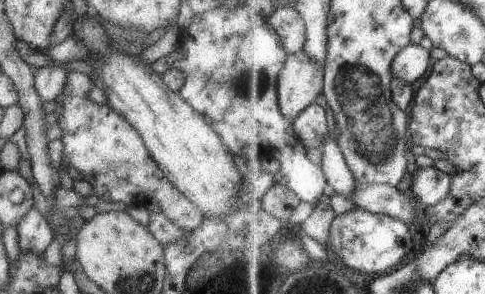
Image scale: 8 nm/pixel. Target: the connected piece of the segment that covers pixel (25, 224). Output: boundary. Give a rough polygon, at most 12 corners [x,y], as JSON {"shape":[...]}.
{"shape":[[34,205],[16,225],[20,251],[42,255],[54,238]]}

